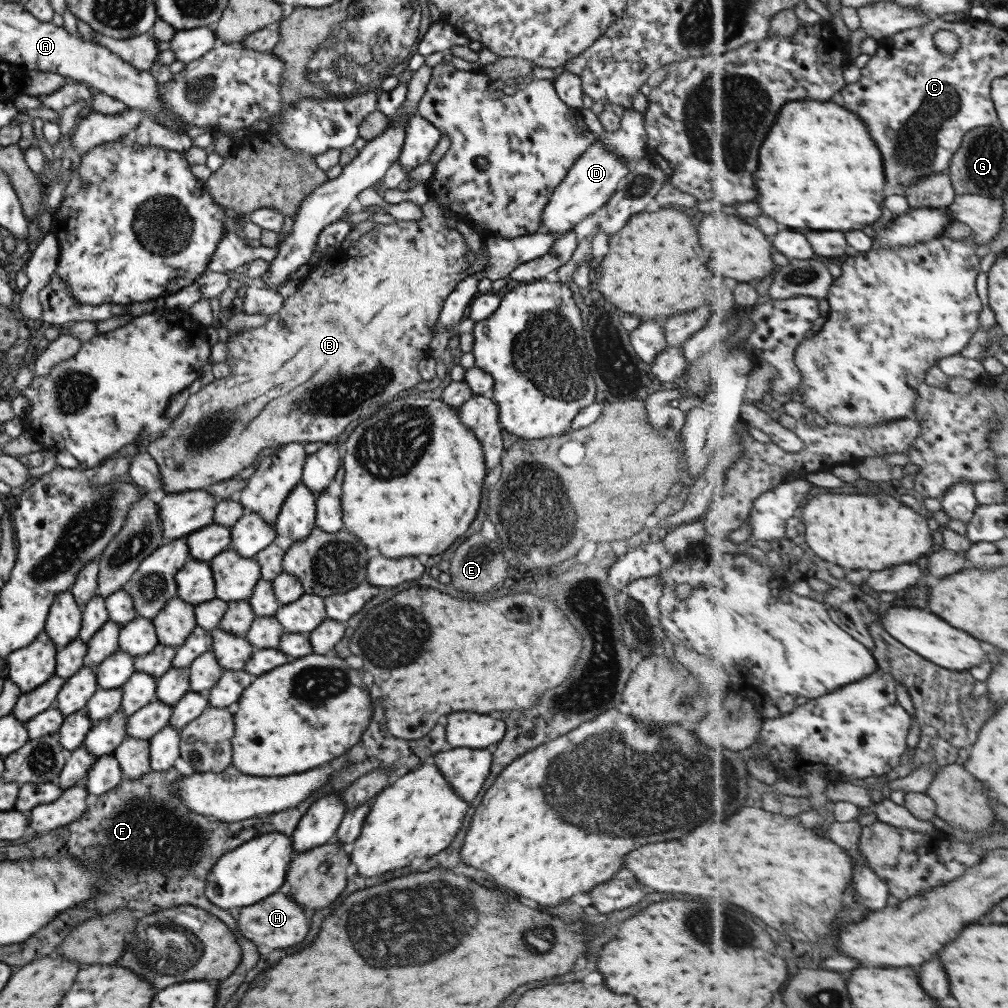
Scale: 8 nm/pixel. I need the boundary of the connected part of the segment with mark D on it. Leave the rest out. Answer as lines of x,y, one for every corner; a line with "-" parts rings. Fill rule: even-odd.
595,140
568,169
564,180
551,191
547,205
540,215
541,232
553,232
558,236
569,232
577,223
607,203
627,172
627,164
617,159
616,155
608,152
608,149

